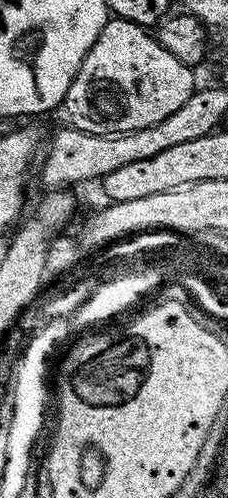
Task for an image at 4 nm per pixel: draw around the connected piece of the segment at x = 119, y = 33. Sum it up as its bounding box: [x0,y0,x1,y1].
[65,17,196,134]

